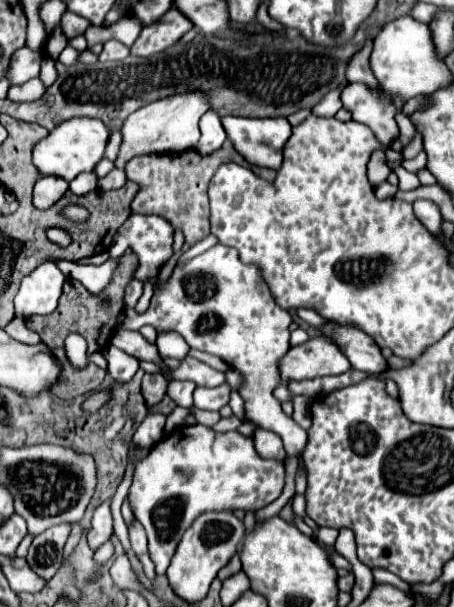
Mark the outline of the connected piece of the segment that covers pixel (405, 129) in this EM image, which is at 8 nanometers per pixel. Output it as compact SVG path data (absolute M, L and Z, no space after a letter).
M400 112L400 116L396 120L398 120L398 126L400 126L400 142L402 142L402 148L406 148L410 144L410 140L416 136L418 130L416 130L416 126L406 116L402 116L402 112Z

